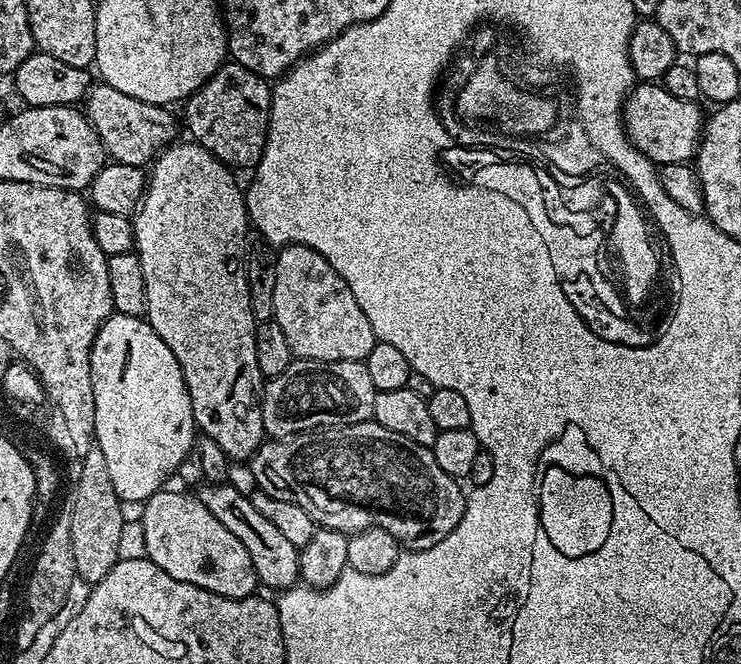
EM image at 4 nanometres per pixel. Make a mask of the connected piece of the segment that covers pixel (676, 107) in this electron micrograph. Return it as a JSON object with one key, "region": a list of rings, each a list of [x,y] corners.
{"region":[[[640,82],[628,93],[624,102],[624,131],[628,133],[629,142],[639,152],[646,154],[646,158],[650,158],[653,164],[687,164],[695,157],[706,123],[705,113],[700,113],[700,106],[695,100],[674,98],[674,94],[665,90],[663,83]]]}

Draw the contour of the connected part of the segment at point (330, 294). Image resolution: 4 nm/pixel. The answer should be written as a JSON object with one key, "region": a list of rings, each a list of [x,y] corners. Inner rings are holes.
{"region":[[[285,244],[277,251],[272,314],[290,342],[293,357],[302,360],[364,361],[378,343],[348,283],[310,246]]]}

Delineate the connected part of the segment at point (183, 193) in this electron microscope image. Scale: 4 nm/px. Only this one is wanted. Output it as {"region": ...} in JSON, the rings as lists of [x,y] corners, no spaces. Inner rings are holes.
{"region":[[[187,142],[188,144],[173,143],[164,149],[155,160],[151,161],[150,171],[146,176],[144,195],[131,217],[132,233],[136,239],[134,251],[140,260],[140,265],[146,278],[146,306],[148,311],[146,319],[150,327],[170,346],[174,358],[182,366],[182,378],[186,382],[186,390],[190,394],[190,406],[196,419],[196,427],[201,433],[204,432],[225,452],[232,462],[244,462],[260,449],[260,445],[266,439],[264,423],[262,422],[262,398],[266,378],[258,366],[258,354],[256,353],[256,330],[258,321],[252,313],[250,306],[250,290],[248,289],[248,270],[246,267],[246,245],[249,243],[250,221],[248,219],[248,206],[242,184],[236,181],[236,176],[229,165],[224,164],[214,154],[210,154],[201,144]]]}

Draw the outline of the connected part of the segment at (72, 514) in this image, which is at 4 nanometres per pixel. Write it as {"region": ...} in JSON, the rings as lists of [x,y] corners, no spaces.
{"region":[[[91,447],[83,453],[80,473],[72,488],[72,505],[66,508],[70,518],[70,540],[74,542],[74,566],[76,575],[88,584],[97,584],[110,570],[114,570],[118,554],[118,541],[126,519],[125,505],[110,482],[110,470],[106,470],[106,457],[98,447]]]}

